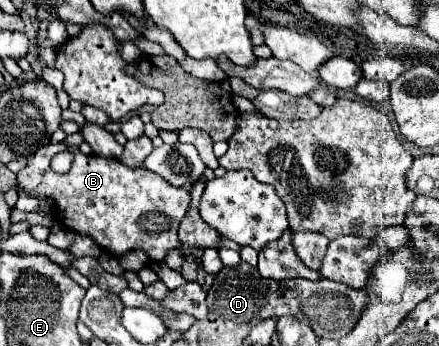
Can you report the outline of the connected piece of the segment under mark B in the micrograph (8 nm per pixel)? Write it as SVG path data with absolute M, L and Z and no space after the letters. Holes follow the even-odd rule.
M47 144L47 146L41 146L29 158L27 166L17 174L17 182L25 192L33 196L41 196L41 198L51 196L55 200L55 216L65 228L77 234L91 236L101 248L105 248L113 256L123 256L133 250L143 250L151 262L163 262L169 250L181 250L177 228L189 210L189 202L191 202L189 190L171 186L167 180L159 178L159 174L153 174L147 168L129 168L115 158L85 156L79 152L77 146L67 148L63 144ZM65 150L75 156L73 166L67 174L57 174L51 170L49 162L57 152L65 152Z

